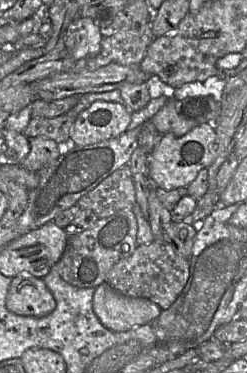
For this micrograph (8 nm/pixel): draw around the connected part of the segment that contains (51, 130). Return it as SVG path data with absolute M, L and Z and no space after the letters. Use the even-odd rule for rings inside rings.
M67 113L54 118L33 117L23 134L28 138L43 137L68 144L75 118Z

